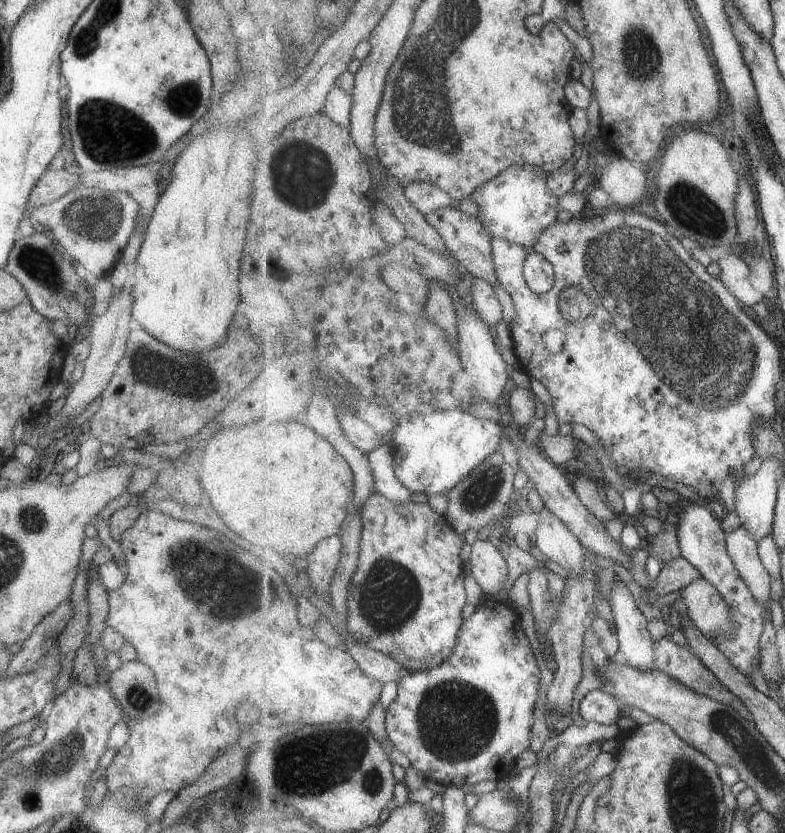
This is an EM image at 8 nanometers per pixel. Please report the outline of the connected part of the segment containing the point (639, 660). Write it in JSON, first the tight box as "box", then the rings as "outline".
{"box":[610,579,655,669],"outline":[[[619,579],[618,583],[614,586],[610,594],[610,603],[612,604],[616,627],[618,628],[618,638],[620,640],[618,657],[631,667],[655,669],[655,642],[651,639],[649,621],[643,616],[643,612],[639,610],[639,604],[637,604],[637,600],[635,600],[635,596],[629,590],[625,580]]]}

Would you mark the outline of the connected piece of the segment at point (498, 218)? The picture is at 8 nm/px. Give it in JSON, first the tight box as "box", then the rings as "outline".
{"box":[471,165,560,248],"outline":[[[513,165],[485,185],[475,189],[471,200],[477,204],[476,217],[485,225],[494,239],[499,237],[510,243],[533,248],[548,226],[557,221],[560,197],[550,188],[549,174],[541,167],[533,165]]]}

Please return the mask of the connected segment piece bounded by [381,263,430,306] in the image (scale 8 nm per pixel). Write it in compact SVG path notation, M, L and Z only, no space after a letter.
M393 263L383 268L381 276L393 290L397 290L398 293L407 292L409 296L413 296L419 302L419 306L428 301L430 282L420 272Z

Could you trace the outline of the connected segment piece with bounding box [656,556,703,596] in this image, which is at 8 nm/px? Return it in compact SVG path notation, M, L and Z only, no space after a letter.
M681 556L672 560L668 565L662 566L656 581L656 591L660 596L665 596L679 588L683 590L701 577L703 577L702 572Z

